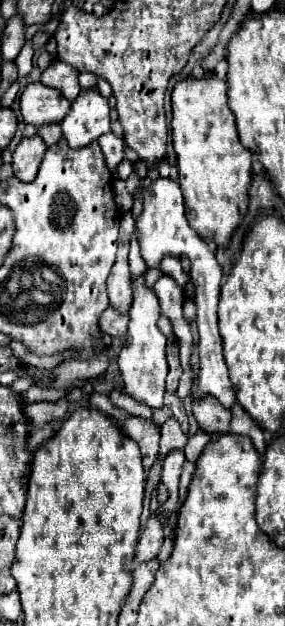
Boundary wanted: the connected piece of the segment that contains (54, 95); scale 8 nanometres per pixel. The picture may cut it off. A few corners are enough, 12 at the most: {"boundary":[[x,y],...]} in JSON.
{"boundary":[[32,82],[20,96],[26,124],[62,122],[70,102],[56,88]]}

